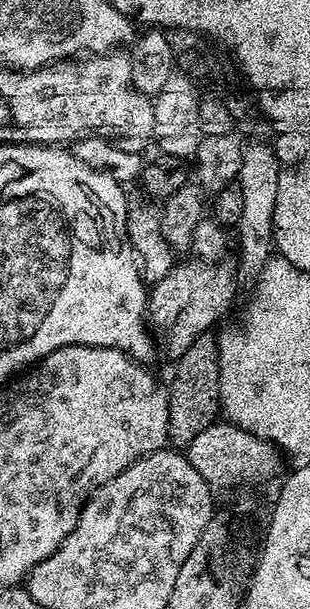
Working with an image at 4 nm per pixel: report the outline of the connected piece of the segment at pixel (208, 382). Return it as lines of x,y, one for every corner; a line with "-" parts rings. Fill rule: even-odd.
211,332
198,336
184,355
177,358
176,369
169,382
168,431
167,440
176,449
185,449
188,443
200,435
204,429
219,418
219,349
218,340

